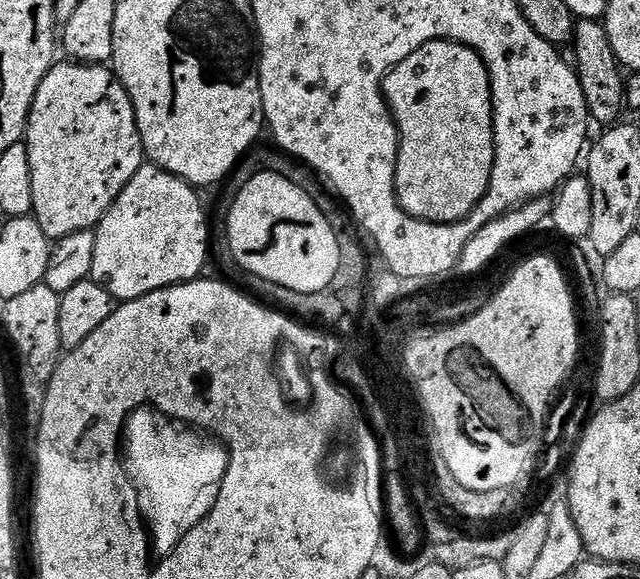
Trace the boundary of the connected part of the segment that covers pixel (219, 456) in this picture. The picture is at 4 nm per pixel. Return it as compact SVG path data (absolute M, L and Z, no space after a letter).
M140 408L128 414L123 427L121 454L125 459L127 477L135 491L135 500L142 521L149 531L153 550L159 556L173 553L179 541L210 512L215 497L219 495L219 486L225 480L227 471L227 448L222 442L198 429L182 422L176 422L160 414L154 408Z

